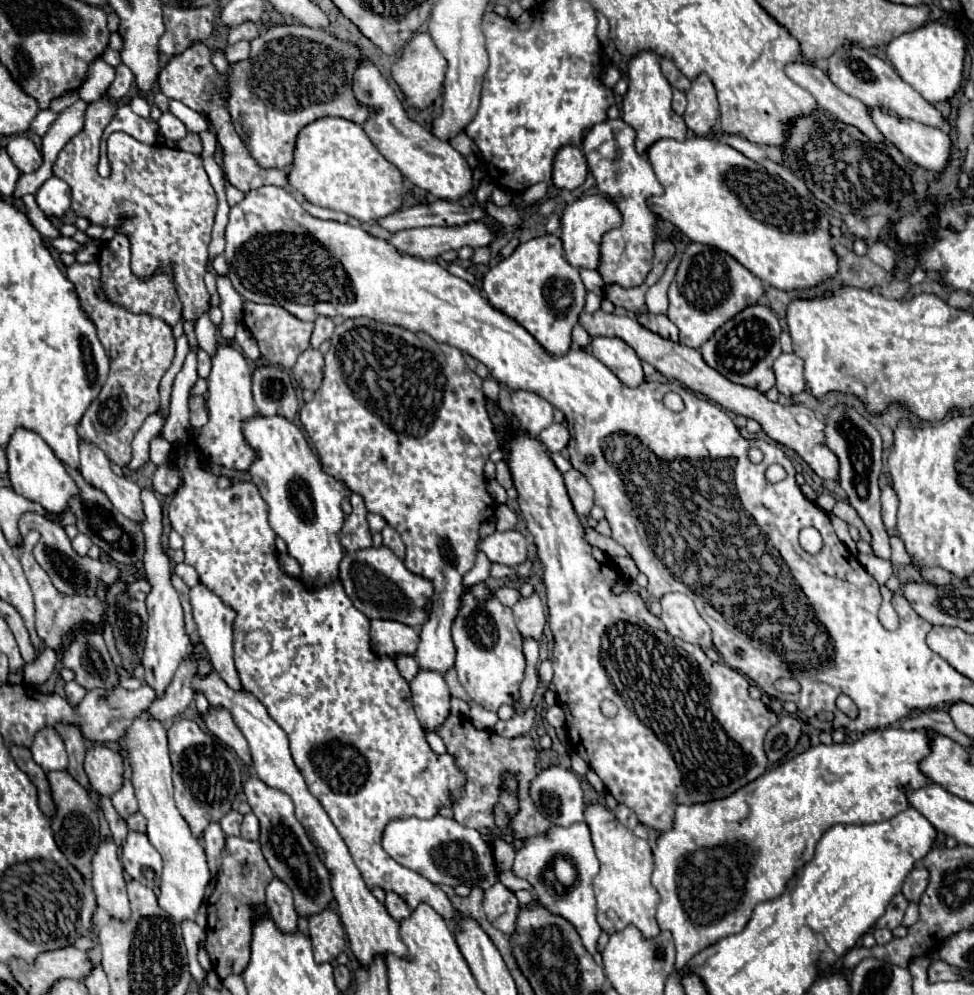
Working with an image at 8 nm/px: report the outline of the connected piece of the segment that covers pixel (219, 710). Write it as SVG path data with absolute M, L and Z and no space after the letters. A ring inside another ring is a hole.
M208 707L208 713L202 717L208 731L214 733L220 741L224 741L228 747L232 747L236 751L236 755L244 761L250 763L250 749L248 749L248 741L244 739L242 731L238 729L238 725L234 723L232 715L228 709L224 707Z

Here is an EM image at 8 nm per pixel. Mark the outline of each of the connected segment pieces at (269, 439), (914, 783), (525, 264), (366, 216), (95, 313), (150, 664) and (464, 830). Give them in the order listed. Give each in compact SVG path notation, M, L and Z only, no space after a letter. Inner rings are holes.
M258 415L244 423L244 435L258 449L258 459L250 467L252 483L270 507L270 527L286 541L288 555L300 563L302 583L306 589L316 589L336 581L340 559L344 557L344 547L338 539L344 523L340 503L350 497L348 487L322 471L302 431L284 417Z
M886 727L886 729L876 729L876 731L868 731L862 739L854 741L854 743L832 743L832 745L816 745L816 747L810 747L808 751L796 755L792 761L784 763L784 765L778 765L776 769L770 769L768 773L764 773L762 777L758 777L756 781L744 785L742 789L738 789L734 795L722 799L722 801L712 801L712 803L704 803L704 805L678 805L676 809L676 821L674 821L674 829L672 831L666 831L658 837L656 841L656 849L654 849L654 861L656 861L656 867L654 867L654 873L652 873L652 883L656 887L656 891L660 893L662 897L662 903L656 911L656 921L660 925L662 931L670 931L672 933L672 939L674 939L674 945L676 945L676 971L678 973L684 973L684 967L686 963L696 955L700 953L702 949L714 945L716 941L720 941L722 937L728 937L728 935L734 935L734 933L740 933L750 915L752 915L752 909L762 903L762 901L772 901L776 899L786 883L794 877L794 873L804 865L808 863L812 857L814 857L814 849L816 849L816 843L820 841L820 837L836 823L854 823L854 825L862 825L862 823L880 823L880 821L888 821L892 819L894 815L898 815L900 811L904 811L908 807L908 797L906 797L906 789L910 787L912 791L920 789L920 787L926 787L930 783L930 779L920 771L920 761L930 753L930 737L924 729L920 731L904 731L904 729L894 729L894 727Z
M544 235L544 237L536 237L530 239L522 245L516 247L516 251L502 259L500 263L496 263L482 281L482 289L486 293L486 299L492 307L496 307L498 311L502 311L504 315L508 315L510 319L514 319L516 323L520 323L550 355L562 357L568 353L570 345L572 345L572 327L578 323L578 317L584 309L584 285L580 279L580 273L576 267L572 267L566 259L564 259L564 251L562 251L562 241L554 235ZM550 305L556 305L556 315L552 313Z
M324 117L310 125L306 125L296 139L294 149L294 161L292 169L288 171L288 185L294 187L308 203L328 207L334 211L342 211L360 223L378 221L402 205L402 191L404 191L404 177L396 165L384 159L384 155L372 145L364 129L352 121L340 119L340 117Z
M74 263L66 269L66 277L74 283L80 307L94 323L98 339L110 357L110 375L98 399L94 399L84 413L78 435L84 443L100 447L112 463L126 467L132 457L130 445L140 423L160 407L158 383L174 359L172 329L162 319L146 313L134 315L124 307L102 301L96 295L96 287L100 287L100 267L96 263Z
M142 489L142 503L144 503L144 513L146 513L146 519L140 525L144 535L146 535L144 567L146 567L146 579L152 583L152 591L146 597L148 637L146 637L144 657L142 657L142 663L146 667L144 683L156 691L156 697L164 697L164 691L168 689L168 683L172 683L172 675L178 669L180 661L192 651L192 643L184 631L184 615L182 615L182 605L180 605L178 593L170 583L170 559L160 545L160 535L162 535L160 503L150 489Z
M436 815L432 819L410 817L390 821L382 837L382 847L394 861L420 873L436 885L468 885L488 889L496 883L492 845L484 841L476 829L460 825L458 821L446 819L442 815Z

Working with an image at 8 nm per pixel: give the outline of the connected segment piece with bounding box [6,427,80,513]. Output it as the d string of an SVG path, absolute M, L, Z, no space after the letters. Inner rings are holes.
M22 427L16 429L16 433L12 435L12 439L8 443L6 455L8 455L8 465L10 465L8 475L10 475L12 489L22 497L40 503L50 513L64 511L68 507L68 501L72 499L72 495L76 495L76 491L80 491L76 487L74 479L68 475L66 467L56 459L52 449L34 431L28 431Z

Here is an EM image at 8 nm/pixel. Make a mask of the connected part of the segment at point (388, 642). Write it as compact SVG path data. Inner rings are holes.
M372 621L370 627L370 645L372 651L380 657L396 657L396 655L414 655L418 647L418 631L402 625L398 621Z

